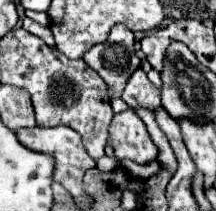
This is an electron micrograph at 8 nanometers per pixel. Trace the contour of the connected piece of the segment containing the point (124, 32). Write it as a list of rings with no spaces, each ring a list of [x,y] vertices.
[[[116,25],[104,43],[94,45],[82,57],[104,79],[112,99],[122,95],[128,79],[140,67],[134,47],[134,33],[124,25]]]

